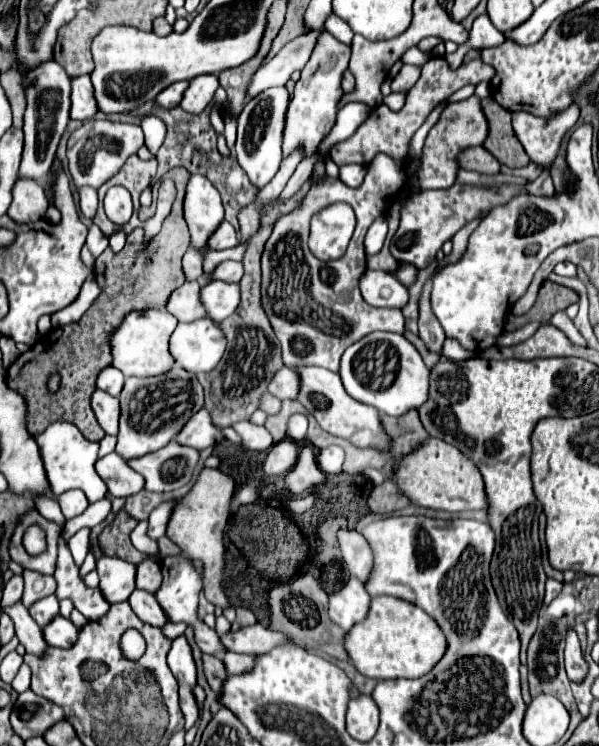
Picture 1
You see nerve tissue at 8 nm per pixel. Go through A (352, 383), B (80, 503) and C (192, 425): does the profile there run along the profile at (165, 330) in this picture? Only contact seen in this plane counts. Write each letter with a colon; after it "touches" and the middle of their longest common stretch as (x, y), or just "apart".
A: apart
B: apart
C: apart

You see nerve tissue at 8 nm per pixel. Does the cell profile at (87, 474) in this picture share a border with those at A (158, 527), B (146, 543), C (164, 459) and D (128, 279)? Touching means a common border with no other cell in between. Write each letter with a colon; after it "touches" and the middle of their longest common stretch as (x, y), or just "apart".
A: apart
B: apart
C: apart
D: touches (71, 423)

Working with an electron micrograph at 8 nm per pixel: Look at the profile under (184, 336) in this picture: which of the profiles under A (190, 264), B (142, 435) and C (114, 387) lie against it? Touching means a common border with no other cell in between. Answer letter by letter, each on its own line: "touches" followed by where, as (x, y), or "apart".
A: apart
B: touches (185, 369)
C: apart

